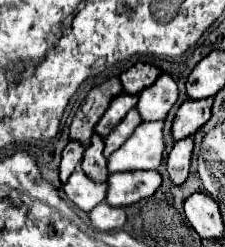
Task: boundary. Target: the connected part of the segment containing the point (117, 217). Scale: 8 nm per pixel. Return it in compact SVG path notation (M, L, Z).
M108 203L96 205L90 213L90 221L98 231L116 231L126 223L126 213L122 207L112 207Z

